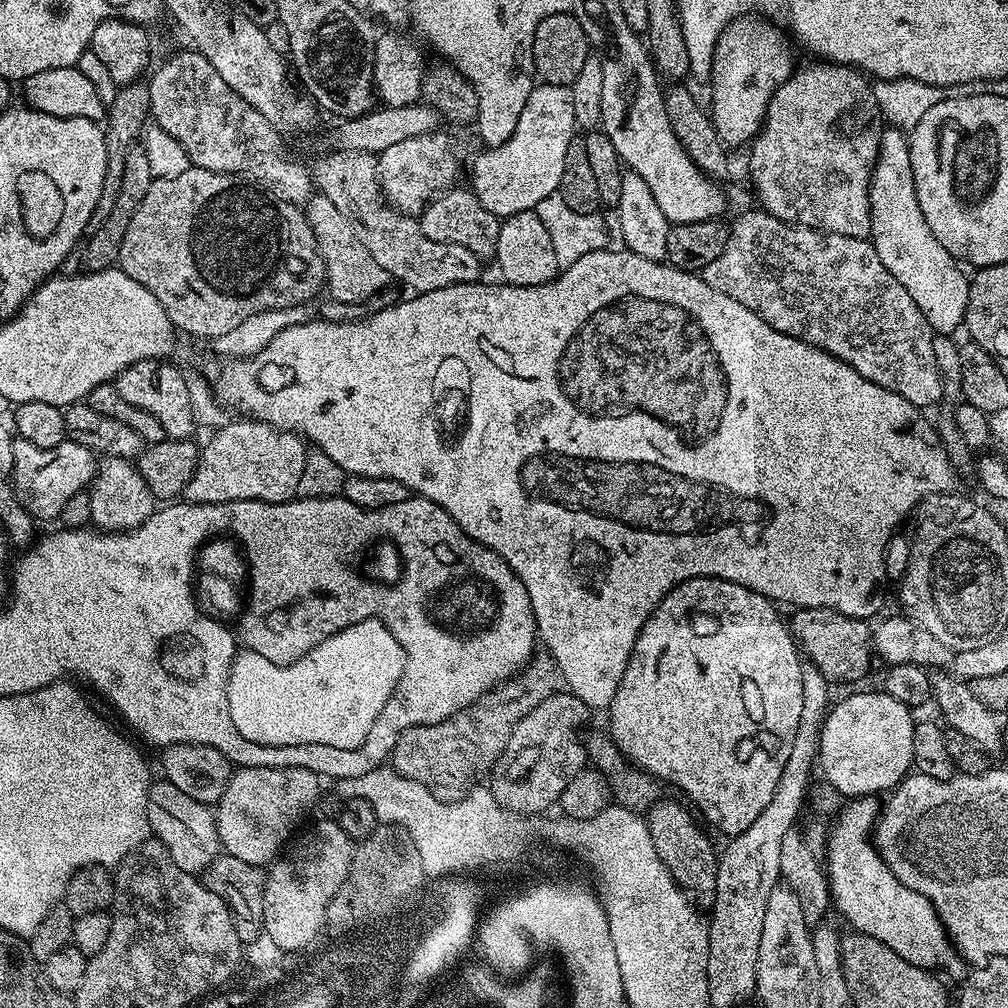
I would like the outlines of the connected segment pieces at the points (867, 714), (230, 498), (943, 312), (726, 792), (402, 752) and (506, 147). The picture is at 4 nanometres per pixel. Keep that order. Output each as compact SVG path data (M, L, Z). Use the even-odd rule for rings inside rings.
M883 690L852 692L845 700L835 701L820 731L818 768L824 771L823 779L844 798L876 796L895 788L913 771L917 721L912 716L913 709Z
M236 418L236 421L225 423L221 427L217 427L213 431L212 437L200 448L200 461L194 470L194 478L190 478L190 482L185 486L182 496L187 503L190 504L221 504L222 502L238 502L239 500L261 500L262 502L270 502L271 504L284 504L288 500L296 496L298 490L298 477L302 474L302 466L308 457L308 448L305 441L297 436L294 432L284 432L280 428L271 428L269 424L265 424L261 420L249 420L247 418Z
M888 126L880 133L880 149L878 150L876 164L872 167L872 177L870 178L868 193L870 194L870 226L872 227L870 239L874 250L878 250L878 258L882 258L882 266L886 266L886 270L890 270L890 274L894 274L894 278L898 278L898 282L902 282L902 287L905 288L906 294L910 294L910 298L914 298L914 306L918 306L918 310L922 310L922 318L926 318L926 322L932 327L933 333L955 333L955 328L959 329L964 323L970 280L967 275L964 277L963 270L965 271L965 269L953 258L950 250L946 250L946 246L942 246L942 242L938 242L938 238L934 238L934 233L930 231L930 226L926 226L926 218L922 215L922 206L918 206L918 194L914 190L914 170L910 166L908 136L901 132L899 128Z
M699 576L677 584L667 592L642 626L634 642L634 650L626 662L622 682L618 682L618 694L614 694L612 707L606 712L608 724L612 727L608 727L610 735L621 754L657 781L673 784L678 791L685 792L696 803L695 811L701 817L704 815L718 831L725 832L728 838L742 834L742 830L746 830L746 826L750 826L750 822L754 822L754 818L766 810L770 798L774 798L778 778L782 778L782 770L786 767L786 758L790 758L790 750L794 750L798 718L802 718L802 652L792 638L789 625L780 621L776 608L777 605L762 594L729 580L720 580L716 576Z
M547 654L533 655L532 659L521 671L515 673L511 680L497 684L491 692L479 696L473 704L458 710L448 720L437 724L419 724L401 732L398 742L392 747L390 753L390 767L414 782L422 782L422 786L426 786L426 790L430 790L436 796L459 798L479 781L476 779L483 772L485 775L496 765L496 760L502 754L502 750L506 750L506 742L510 742L510 734L514 734L518 722L526 718L526 714L530 714L530 710L534 710L538 702L542 702L547 696L557 691L557 688L558 673L552 657Z
M537 83L530 98L526 98L526 106L522 106L522 118L518 118L514 134L510 134L510 138L496 148L484 150L484 153L473 162L470 191L490 214L501 218L535 210L538 202L542 202L542 198L558 191L562 182L562 166L566 166L566 150L577 132L571 87Z

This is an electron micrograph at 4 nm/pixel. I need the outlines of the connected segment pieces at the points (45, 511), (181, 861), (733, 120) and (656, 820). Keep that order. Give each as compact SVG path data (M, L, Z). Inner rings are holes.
M16 438L12 441L14 466L10 473L10 483L21 506L37 521L55 521L66 502L74 495L83 493L96 476L98 457L95 452L78 446L73 440L63 440L58 446L43 448L34 442Z
M157 778L149 783L146 814L151 835L163 842L170 858L181 870L193 874L203 873L212 859L221 855L215 811L209 805L194 802L194 798L182 794L182 790L178 790L178 786L174 786L169 780Z
M745 14L727 24L716 43L710 77L710 115L716 133L728 146L747 145L759 136L773 90L794 71L792 52L783 34L764 20L767 19Z
M658 799L646 813L648 833L654 842L654 850L658 850L658 858L662 858L677 886L692 894L701 892L708 898L716 890L718 848L708 841L707 834L696 825L697 817L689 812L672 800Z

